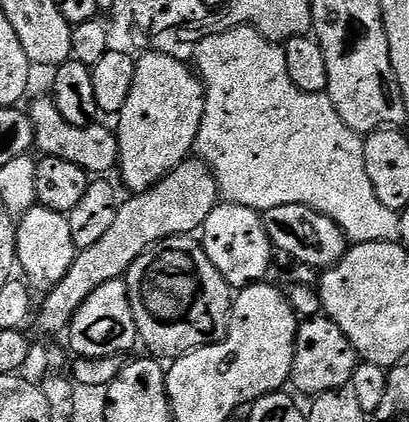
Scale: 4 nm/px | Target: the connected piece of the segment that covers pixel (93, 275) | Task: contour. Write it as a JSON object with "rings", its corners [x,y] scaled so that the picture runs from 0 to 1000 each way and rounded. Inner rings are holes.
{"rings":[[[482,377],[443,382],[411,417],[394,419],[372,445],[347,457],[311,464],[284,500],[284,528],[242,566],[235,578],[198,592],[183,607],[166,652],[147,666],[134,685],[120,687],[103,713],[103,744],[93,770],[112,789],[159,791],[171,777],[171,758],[186,737],[254,671],[306,659],[311,642],[377,581],[389,581],[413,562],[474,557],[518,509],[523,493],[538,483],[533,436],[511,396]]]}

